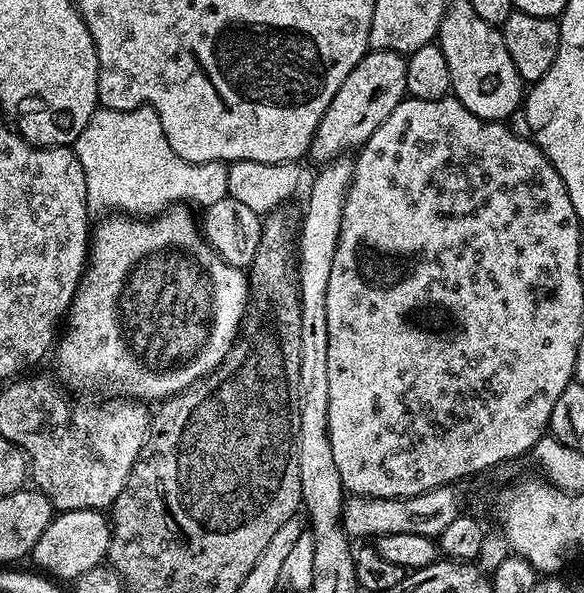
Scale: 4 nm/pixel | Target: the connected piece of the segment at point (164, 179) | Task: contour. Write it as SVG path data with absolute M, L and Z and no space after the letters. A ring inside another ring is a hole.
M109 107L97 109L90 117L86 129L82 129L77 137L74 150L76 160L82 165L82 173L86 173L88 209L96 217L104 217L109 213L151 217L177 205L197 203L197 208L203 209L214 205L214 201L228 198L229 164L182 161L182 157L178 157L178 153L170 149L170 141L166 141L166 133L162 133L162 121L158 121L158 113L152 107L139 107L129 111Z

